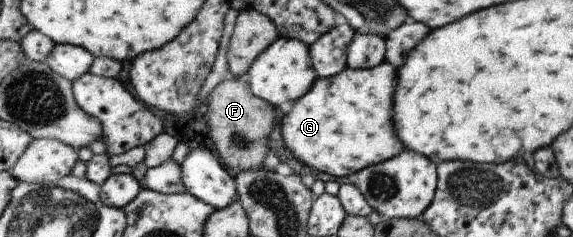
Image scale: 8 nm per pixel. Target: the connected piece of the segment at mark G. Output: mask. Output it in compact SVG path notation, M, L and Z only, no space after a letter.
M379 63L366 70L345 68L333 77L315 78L309 91L285 107L277 126L285 147L309 169L342 178L365 167L377 165L405 150L391 127L391 93L395 69Z

